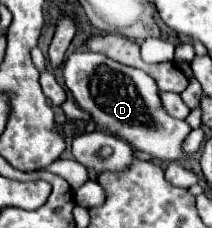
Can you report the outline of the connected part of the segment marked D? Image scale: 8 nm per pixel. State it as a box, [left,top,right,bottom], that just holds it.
[62,51,192,161]

